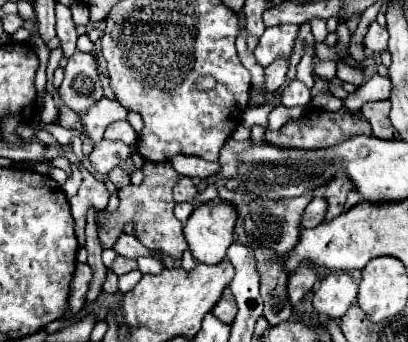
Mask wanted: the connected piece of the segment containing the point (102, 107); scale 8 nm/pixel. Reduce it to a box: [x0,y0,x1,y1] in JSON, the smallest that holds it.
[80,97,130,143]

